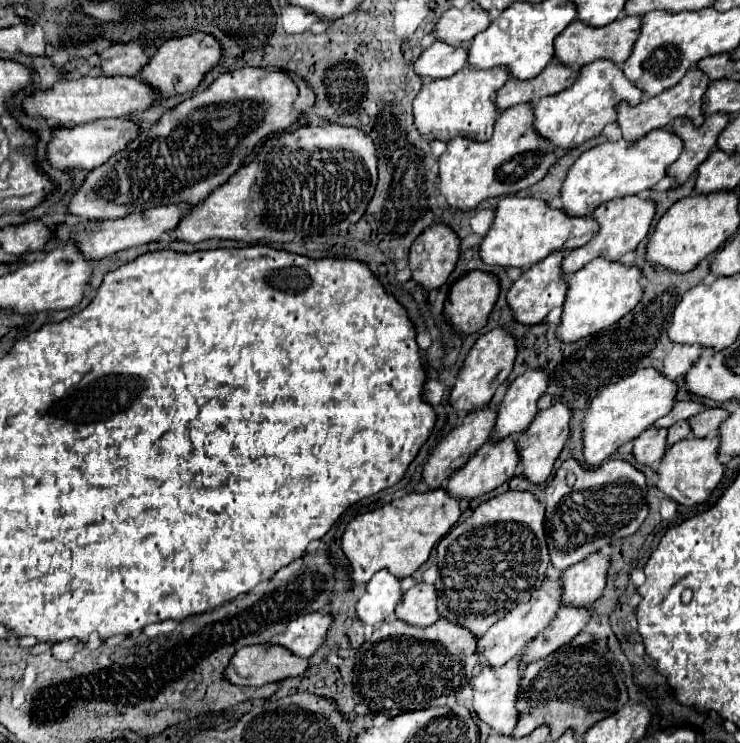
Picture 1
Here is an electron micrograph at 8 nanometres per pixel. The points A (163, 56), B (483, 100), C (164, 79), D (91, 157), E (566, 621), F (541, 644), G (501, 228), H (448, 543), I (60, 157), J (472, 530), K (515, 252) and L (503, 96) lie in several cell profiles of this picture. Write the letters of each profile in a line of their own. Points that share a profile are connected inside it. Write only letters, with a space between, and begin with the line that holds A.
A C
B
D I
E F
G K
H J
L

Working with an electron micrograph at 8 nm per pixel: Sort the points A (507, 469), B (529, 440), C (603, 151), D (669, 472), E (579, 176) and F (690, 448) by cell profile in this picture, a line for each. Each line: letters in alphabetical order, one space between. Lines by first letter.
A
B
C E
D F

